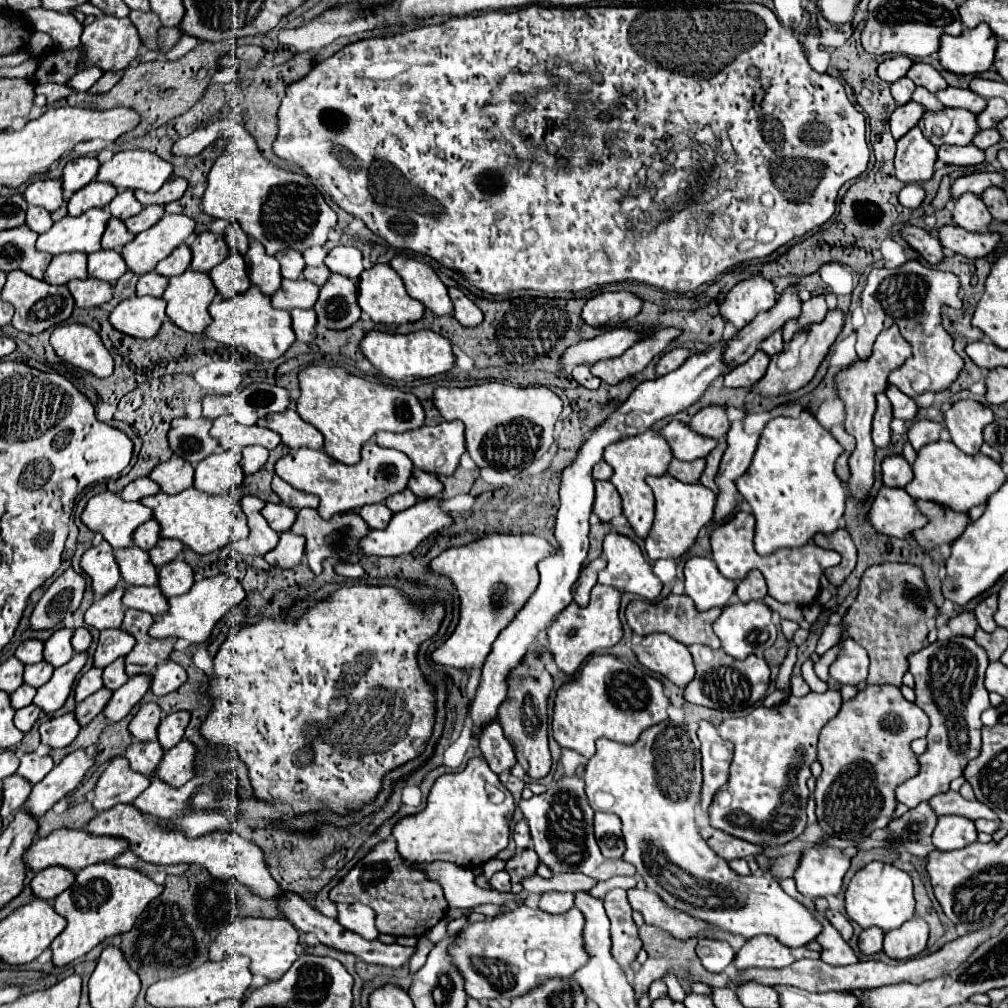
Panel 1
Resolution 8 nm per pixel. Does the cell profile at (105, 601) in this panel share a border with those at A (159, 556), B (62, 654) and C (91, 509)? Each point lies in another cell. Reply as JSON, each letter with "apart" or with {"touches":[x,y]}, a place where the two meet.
{"A":"apart","B":"apart","C":"apart"}

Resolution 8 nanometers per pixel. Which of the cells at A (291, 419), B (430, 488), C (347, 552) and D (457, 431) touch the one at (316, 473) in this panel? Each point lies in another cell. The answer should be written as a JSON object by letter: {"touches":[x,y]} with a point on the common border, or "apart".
{"A":{"touches":[307,447]},"B":{"touches":[409,477]},"C":{"touches":[334,514]},"D":{"touches":[396,449]}}

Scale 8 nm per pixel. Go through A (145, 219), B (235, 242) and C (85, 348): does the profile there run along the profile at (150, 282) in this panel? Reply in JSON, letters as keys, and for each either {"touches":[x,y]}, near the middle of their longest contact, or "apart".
{"A":"apart","B":"apart","C":"apart"}

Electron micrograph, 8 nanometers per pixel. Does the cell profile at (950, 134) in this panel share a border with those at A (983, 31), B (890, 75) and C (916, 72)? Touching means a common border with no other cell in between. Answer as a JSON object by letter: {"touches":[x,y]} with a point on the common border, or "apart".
{"A":"apart","B":"apart","C":"apart"}

